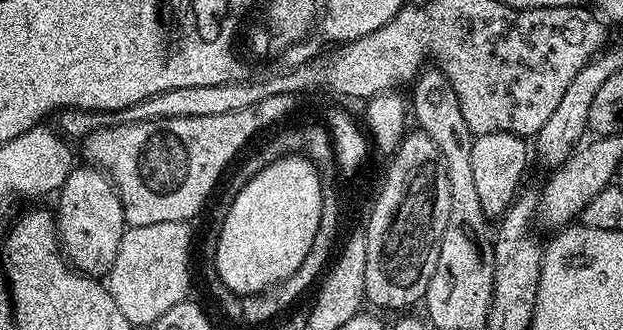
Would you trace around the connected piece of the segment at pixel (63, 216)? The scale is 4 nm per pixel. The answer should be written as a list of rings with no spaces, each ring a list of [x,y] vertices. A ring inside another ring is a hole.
[[[91,164],[83,165],[72,169],[70,176],[66,176],[66,184],[62,184],[62,188],[55,195],[56,232],[60,236],[65,258],[81,274],[106,276],[110,268],[114,268],[118,244],[122,244],[126,229],[124,209],[116,187],[112,185],[112,179]]]

